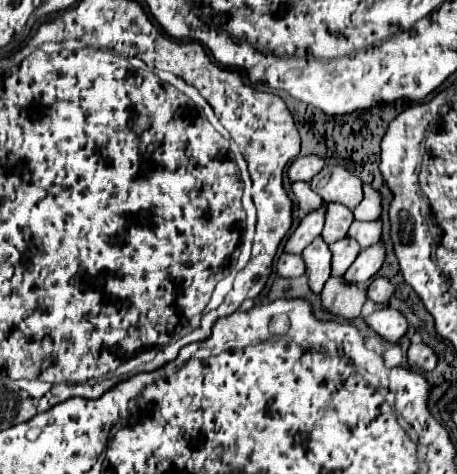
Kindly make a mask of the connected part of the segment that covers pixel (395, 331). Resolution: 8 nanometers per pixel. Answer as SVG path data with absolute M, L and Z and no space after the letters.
M379 309L365 317L367 325L377 331L383 339L397 343L409 329L405 317L397 309Z

